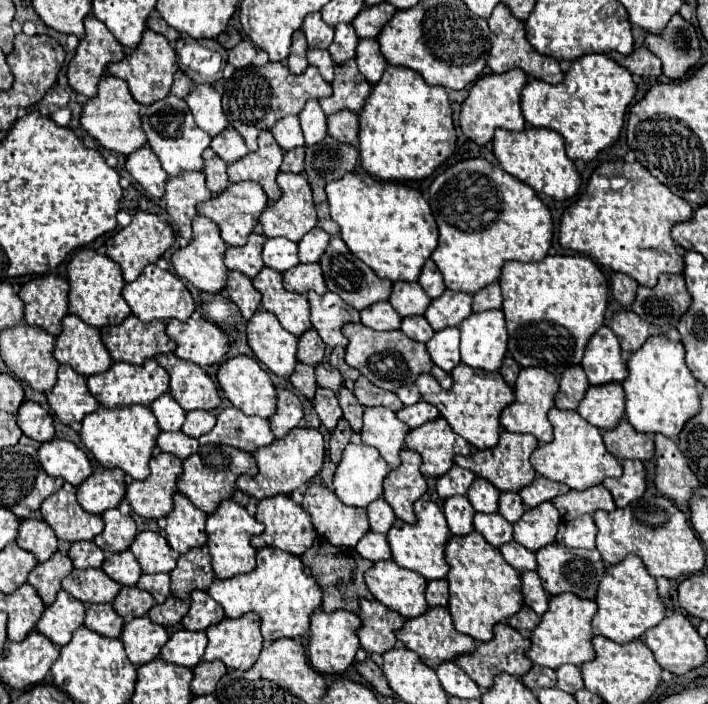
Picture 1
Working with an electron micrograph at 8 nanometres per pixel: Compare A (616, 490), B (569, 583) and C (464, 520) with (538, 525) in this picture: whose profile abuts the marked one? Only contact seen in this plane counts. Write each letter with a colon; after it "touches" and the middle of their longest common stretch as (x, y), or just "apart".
A: apart
B: touches (545, 544)
C: apart

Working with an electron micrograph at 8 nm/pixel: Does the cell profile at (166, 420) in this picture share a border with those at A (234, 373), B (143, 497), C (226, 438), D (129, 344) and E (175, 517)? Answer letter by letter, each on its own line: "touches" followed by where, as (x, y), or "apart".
A: apart
B: apart
C: apart
D: apart
E: apart

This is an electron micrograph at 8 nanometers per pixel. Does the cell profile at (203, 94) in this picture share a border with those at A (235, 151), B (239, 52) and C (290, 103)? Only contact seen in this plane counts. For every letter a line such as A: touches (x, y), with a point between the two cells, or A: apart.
A: touches (220, 132)
B: apart
C: touches (223, 110)

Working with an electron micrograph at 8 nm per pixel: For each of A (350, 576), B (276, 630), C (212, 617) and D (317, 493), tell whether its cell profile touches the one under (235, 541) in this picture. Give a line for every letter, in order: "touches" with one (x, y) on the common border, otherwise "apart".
A: apart
B: touches (242, 573)
C: apart
D: apart

